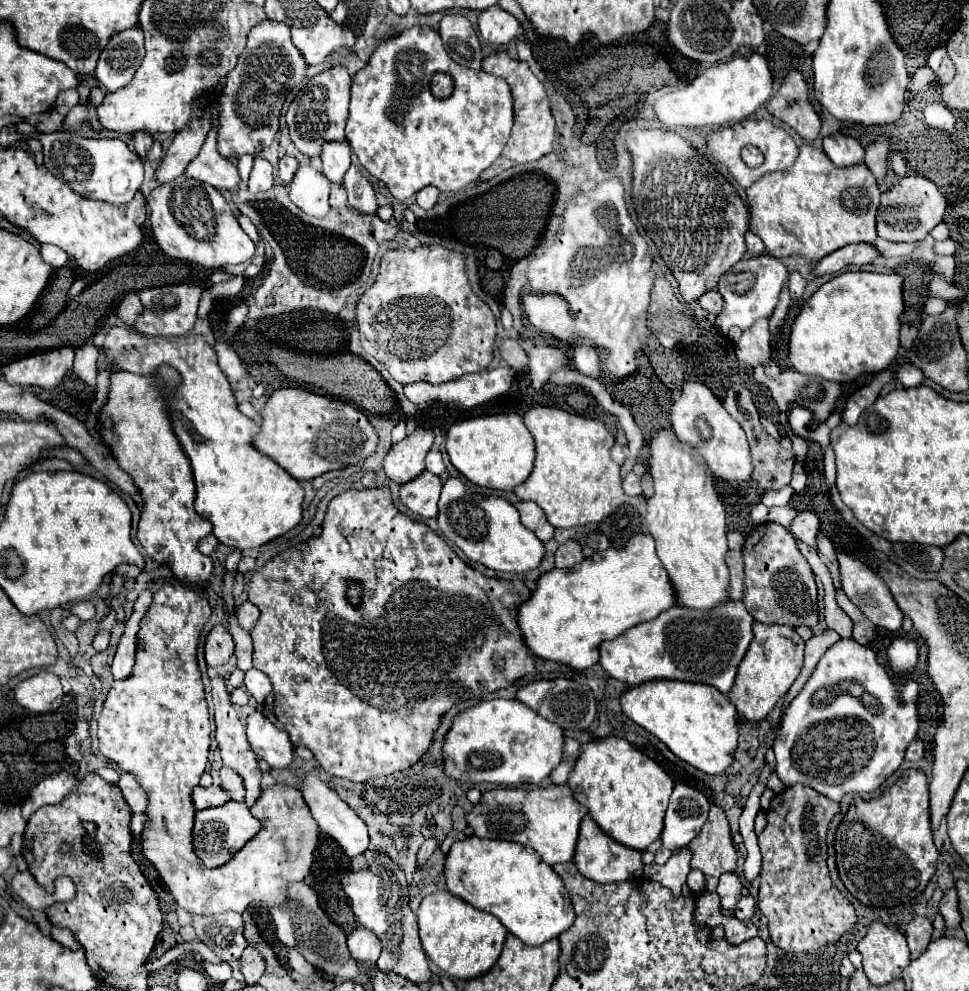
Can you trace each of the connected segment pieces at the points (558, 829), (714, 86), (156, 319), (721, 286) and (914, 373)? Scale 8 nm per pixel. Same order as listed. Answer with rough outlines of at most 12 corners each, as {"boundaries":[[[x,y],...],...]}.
{"boundaries":[[[568,785],[486,791],[474,835],[574,859],[586,807]],[[764,55],[708,67],[654,105],[668,127],[722,127],[772,97]],[[198,285],[138,291],[144,313],[134,329],[158,337],[192,331]],[[770,255],[748,257],[718,281],[714,322],[748,331],[768,319],[790,271]],[[904,365],[898,379],[904,387],[922,385],[924,373],[914,365]]]}

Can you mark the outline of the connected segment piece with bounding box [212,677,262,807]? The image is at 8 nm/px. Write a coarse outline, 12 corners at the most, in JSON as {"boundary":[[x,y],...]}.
{"boundary":[[222,677],[212,679],[216,741],[222,763],[246,789],[246,805],[262,795],[258,757],[230,703]]}

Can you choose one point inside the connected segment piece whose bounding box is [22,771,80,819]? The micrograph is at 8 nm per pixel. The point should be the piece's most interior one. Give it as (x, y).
(52, 789)

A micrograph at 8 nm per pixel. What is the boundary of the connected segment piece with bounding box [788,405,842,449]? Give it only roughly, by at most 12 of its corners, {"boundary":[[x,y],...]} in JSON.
{"boundary":[[794,405],[788,423],[794,435],[818,441],[824,449],[832,429],[842,421],[832,413],[818,423],[810,409]]}

